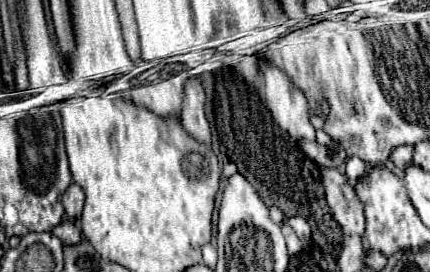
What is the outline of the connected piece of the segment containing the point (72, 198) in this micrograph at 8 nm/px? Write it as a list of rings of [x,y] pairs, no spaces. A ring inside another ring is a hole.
[[[72,183],[66,189],[66,193],[62,195],[62,205],[64,205],[64,211],[66,211],[68,219],[76,221],[80,217],[82,207],[84,207],[84,193],[82,193],[82,189],[76,183]]]

